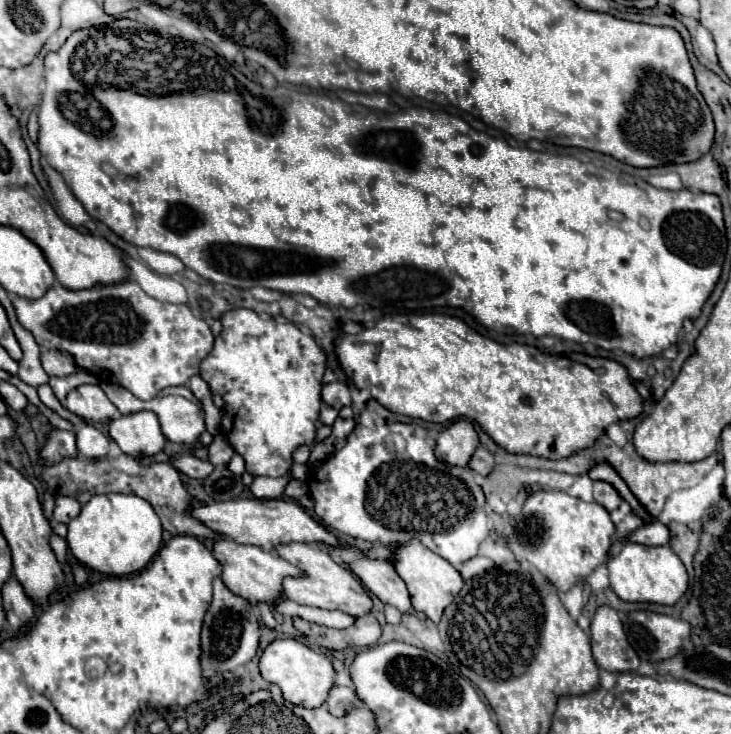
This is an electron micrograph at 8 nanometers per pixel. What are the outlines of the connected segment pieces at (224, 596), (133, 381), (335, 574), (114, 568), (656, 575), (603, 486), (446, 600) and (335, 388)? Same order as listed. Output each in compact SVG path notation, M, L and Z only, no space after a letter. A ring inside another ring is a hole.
M221 578L213 580L213 602L205 614L203 622L203 632L201 632L201 668L203 676L209 680L211 676L227 670L237 670L239 666L247 664L255 654L259 646L259 616L253 610L253 606L233 594Z
M125 280L113 286L95 286L89 290L67 290L55 284L43 298L27 300L11 296L19 324L29 330L41 348L55 348L69 352L77 366L93 374L101 382L113 382L127 388L141 400L155 398L167 386L183 386L195 374L203 358L213 350L213 334L205 320L191 314L185 304L159 302L145 294L133 280Z
M289 542L289 544L275 546L275 552L281 558L285 558L287 562L295 564L303 572L303 576L299 576L299 578L287 576L283 580L283 594L287 598L291 598L293 602L303 604L303 606L325 608L325 610L341 610L341 612L347 612L351 616L363 616L371 610L371 598L367 596L361 582L353 576L351 570L337 564L325 550L311 546L311 544Z
M99 494L93 496L77 518L69 522L67 544L73 556L107 576L127 576L139 572L157 554L163 542L161 520L143 498L135 494Z
M627 542L617 556L607 562L613 592L627 602L675 604L687 590L687 570L671 546L643 546Z
M595 482L595 494L593 494L593 498L595 498L595 502L603 504L609 512L617 510L619 504L621 504L621 500L623 500L619 496L619 492L609 482Z
M405 542L405 546L391 546L391 554L393 554L391 564L395 572L401 576L401 580L407 584L407 590L411 594L413 610L427 614L427 618L439 624L443 610L453 602L457 592L463 588L461 574L449 562L445 562L445 558L421 546L421 542Z
M341 382L325 384L321 390L321 400L325 406L331 406L335 410L341 410L343 406L351 406L351 392Z

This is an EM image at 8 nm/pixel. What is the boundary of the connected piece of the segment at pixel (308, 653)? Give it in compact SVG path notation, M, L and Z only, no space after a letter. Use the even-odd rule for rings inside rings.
M277 638L273 640L261 654L261 676L277 684L283 692L283 698L295 706L317 708L327 700L327 694L333 686L335 670L329 658L323 652L315 652L309 646L293 640L293 638Z

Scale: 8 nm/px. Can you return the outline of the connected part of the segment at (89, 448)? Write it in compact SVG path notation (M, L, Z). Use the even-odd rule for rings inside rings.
M83 424L75 436L77 436L77 450L83 458L95 460L95 458L105 458L109 454L109 440L99 428Z

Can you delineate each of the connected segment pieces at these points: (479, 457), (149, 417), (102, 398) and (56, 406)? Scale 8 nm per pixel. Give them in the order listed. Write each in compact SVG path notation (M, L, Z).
M479 448L475 454L473 454L473 458L471 458L471 462L469 462L469 468L473 468L477 474L481 474L481 476L487 476L493 468L495 468L495 456L487 450L487 448Z
M137 412L111 420L109 434L129 456L155 456L167 442L153 412Z
M81 384L71 390L65 400L65 408L91 422L103 422L119 416L119 410L97 384Z
M49 384L39 386L39 388L37 388L37 392L39 392L41 402L43 402L47 408L51 408L51 410L61 410L61 402L55 398L55 394L53 394L53 390L51 390L51 386L49 386Z

